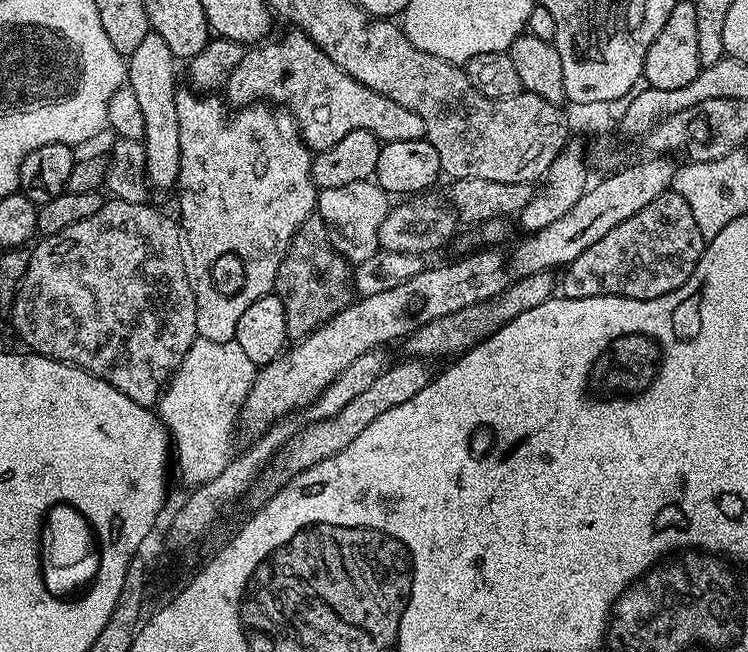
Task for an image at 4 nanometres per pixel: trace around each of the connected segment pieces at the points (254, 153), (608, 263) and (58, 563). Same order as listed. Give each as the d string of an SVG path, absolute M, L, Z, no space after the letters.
M184 86L176 93L176 109L178 110L178 142L180 143L180 178L178 193L180 192L180 216L178 223L182 229L182 243L186 249L186 260L190 265L190 279L192 289L196 295L196 335L199 339L210 342L230 342L235 340L238 321L242 314L246 314L249 306L254 306L258 298L269 295L275 289L278 266L302 222L316 212L316 197L318 189L312 181L312 157L304 137L300 135L300 125L295 116L283 106L271 102L257 102L246 104L230 111L229 105L216 94L201 94L191 87Z
M671 190L663 192L650 206L642 206L634 218L626 218L626 222L618 222L610 234L598 238L594 246L582 250L574 262L563 269L564 281L559 281L558 288L562 291L563 299L577 300L578 298L598 298L599 296L621 296L635 300L662 298L662 294L670 294L678 290L694 274L694 266L704 253L706 241L702 238L702 230L698 230L698 222L694 222L694 214L690 210L690 202Z
M55 504L49 510L44 517L42 548L46 553L42 564L44 585L53 596L68 598L91 585L100 561L98 537L92 530L92 523L77 508L69 504Z

